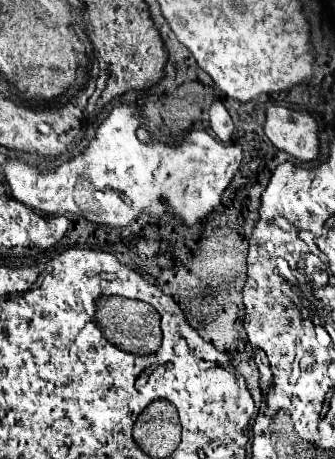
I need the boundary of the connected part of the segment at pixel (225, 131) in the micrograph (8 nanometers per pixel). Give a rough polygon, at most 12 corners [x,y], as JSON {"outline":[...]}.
{"outline":[[222,103],[210,107],[210,127],[222,141],[232,139],[234,123]]}

